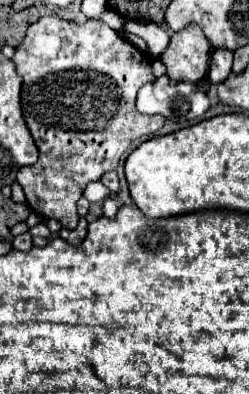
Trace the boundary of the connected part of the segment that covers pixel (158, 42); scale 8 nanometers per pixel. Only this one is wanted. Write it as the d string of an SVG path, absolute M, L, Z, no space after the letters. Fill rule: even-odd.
M133 20L133 22L127 22L125 24L125 30L143 38L147 42L147 48L149 48L149 54L153 58L159 58L159 54L163 54L163 50L167 48L167 42L169 42L169 32L163 30L161 26L153 24L153 22L143 22L143 20Z

